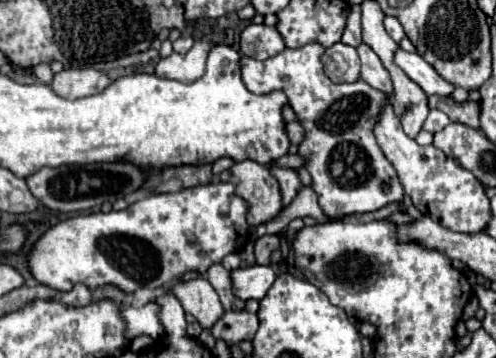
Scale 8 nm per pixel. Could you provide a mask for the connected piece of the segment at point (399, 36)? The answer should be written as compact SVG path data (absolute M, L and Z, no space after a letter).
M385 16L385 30L397 44L405 38L405 30L403 30L401 22L395 16Z

